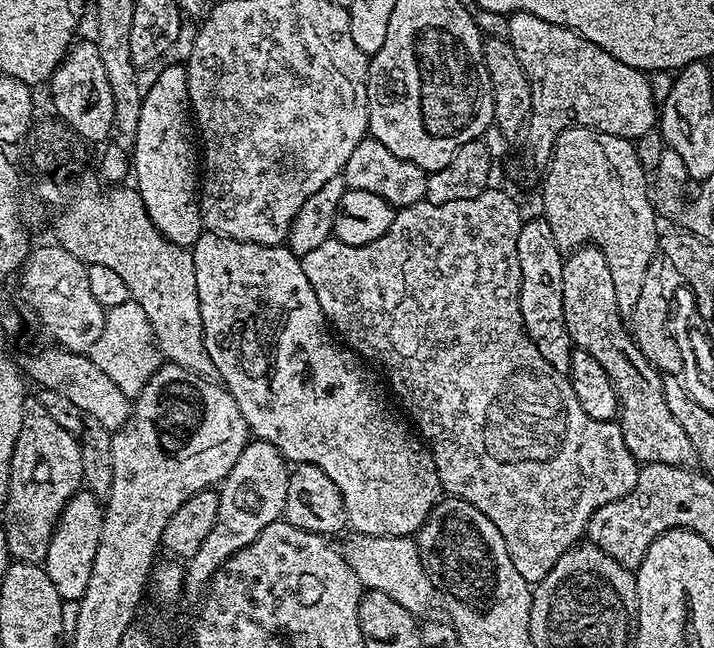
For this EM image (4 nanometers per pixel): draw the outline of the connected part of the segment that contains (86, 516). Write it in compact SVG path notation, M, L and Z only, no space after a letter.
M81 489L68 500L56 523L47 547L47 558L44 569L54 584L60 599L80 600L90 582L92 551L96 548L99 535L100 500L87 489Z

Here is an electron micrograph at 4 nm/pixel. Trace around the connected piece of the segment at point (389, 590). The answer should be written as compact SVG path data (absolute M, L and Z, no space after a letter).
M353 535L353 540L342 544L346 562L358 574L365 589L387 594L394 602L406 606L412 615L420 618L432 608L432 599L438 596L438 589L432 583L432 578L422 558L420 547L412 536L362 536Z

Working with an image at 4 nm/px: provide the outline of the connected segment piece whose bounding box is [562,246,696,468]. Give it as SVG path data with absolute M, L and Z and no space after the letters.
M581 246L565 255L562 314L573 345L586 350L586 354L594 354L614 385L614 394L618 394L620 403L618 423L630 454L634 454L641 465L670 464L679 468L691 465L696 460L694 446L674 414L670 414L670 406L666 406L664 376L632 341L629 325L618 306L618 294L614 294L610 262L606 262L606 254L602 254L602 250Z

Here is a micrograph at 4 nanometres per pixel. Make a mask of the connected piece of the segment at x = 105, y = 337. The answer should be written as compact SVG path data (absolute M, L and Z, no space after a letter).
M131 298L122 302L122 306L114 306L105 311L102 334L98 334L98 340L86 355L94 362L94 366L98 366L116 383L122 394L130 398L140 393L162 363L150 318L146 318L146 310L142 310L142 306L138 306L138 302Z

